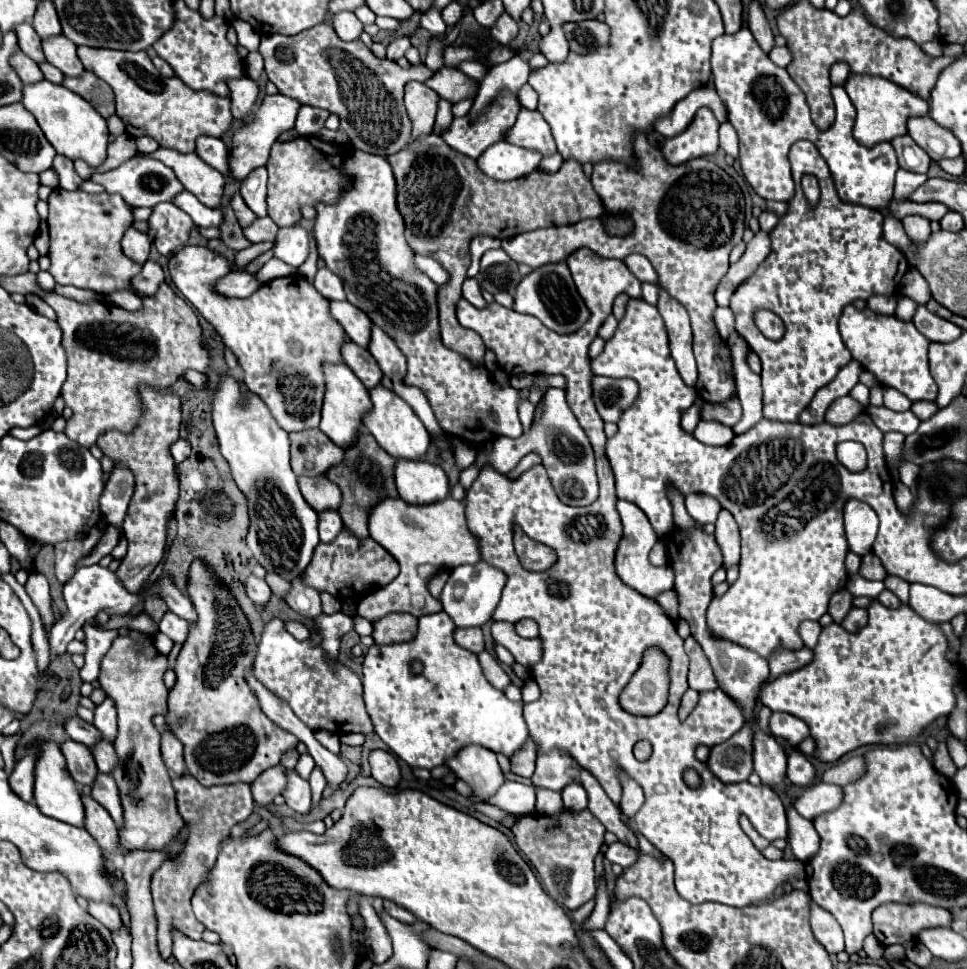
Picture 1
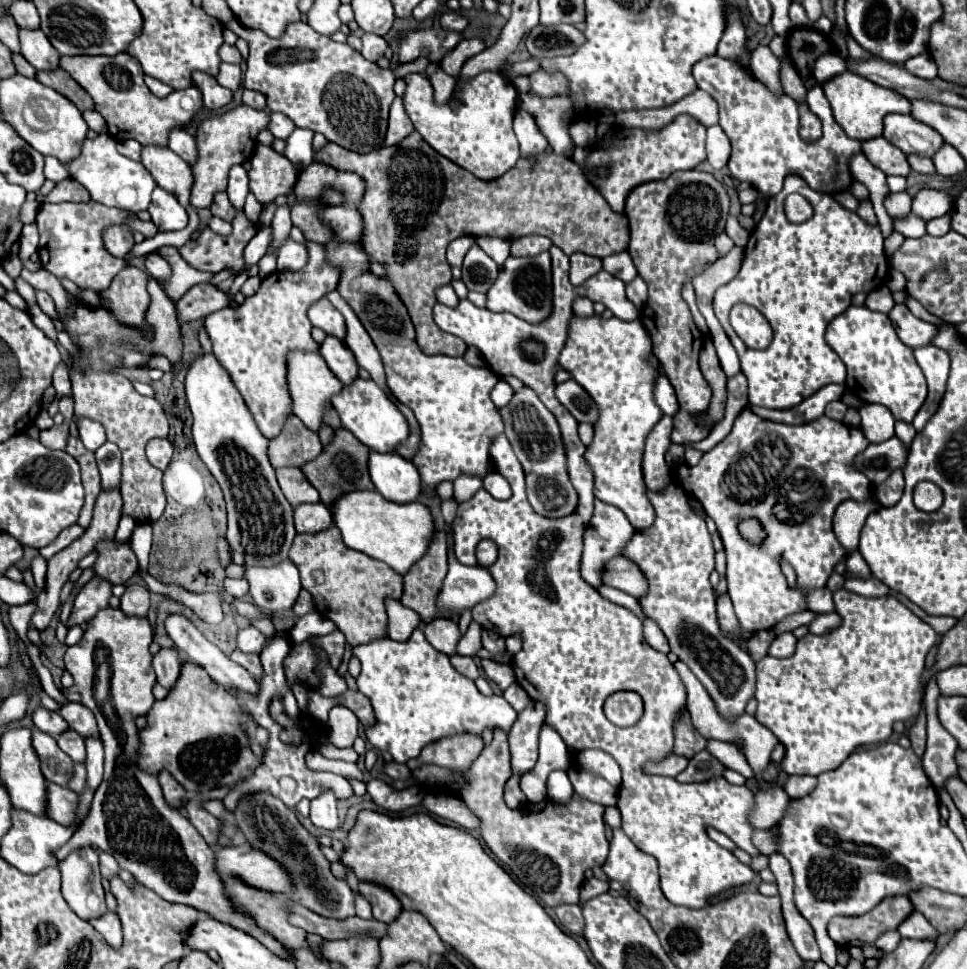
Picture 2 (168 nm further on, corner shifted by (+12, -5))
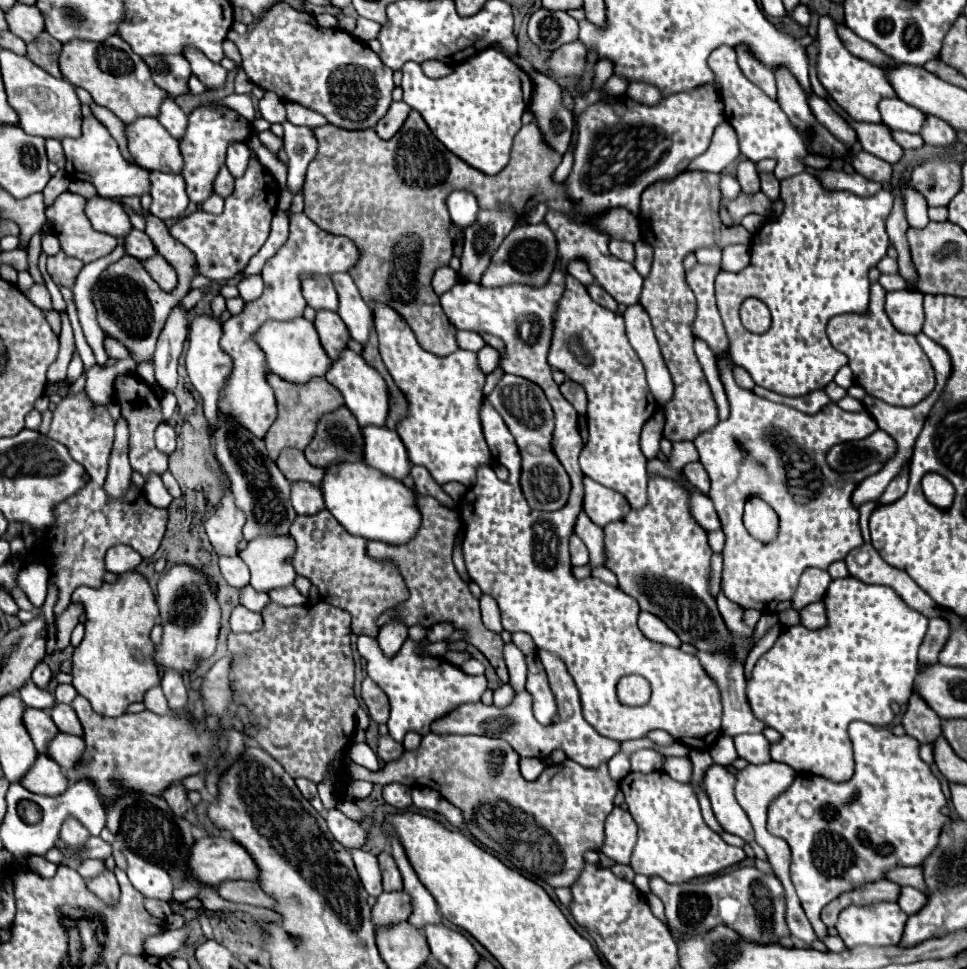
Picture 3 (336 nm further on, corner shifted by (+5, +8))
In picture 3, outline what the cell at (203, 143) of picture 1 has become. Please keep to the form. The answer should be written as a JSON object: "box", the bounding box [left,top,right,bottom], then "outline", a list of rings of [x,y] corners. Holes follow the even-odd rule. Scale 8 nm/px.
{"box":[158,100,188,138],"outline":[[[164,100],[160,114],[158,114],[158,122],[174,136],[174,138],[182,138],[186,128],[188,128],[188,116],[180,110],[180,106],[174,100]]]}

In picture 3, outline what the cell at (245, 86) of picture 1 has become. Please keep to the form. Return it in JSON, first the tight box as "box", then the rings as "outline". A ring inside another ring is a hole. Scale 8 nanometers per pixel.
{"box":[184,48,228,88],"outline":[[[184,48],[184,58],[190,62],[192,66],[192,74],[198,76],[198,80],[206,86],[206,88],[222,88],[226,82],[228,72],[220,66],[214,64],[212,60],[208,60],[200,50],[196,48]]]}

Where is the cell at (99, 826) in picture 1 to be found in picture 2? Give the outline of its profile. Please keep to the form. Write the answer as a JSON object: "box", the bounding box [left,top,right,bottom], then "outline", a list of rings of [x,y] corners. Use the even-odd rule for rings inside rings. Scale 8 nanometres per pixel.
{"box":[45,783,77,825],"outline":[[[47,783],[45,813],[61,825],[73,823],[73,809],[77,809],[77,795],[61,785]]]}

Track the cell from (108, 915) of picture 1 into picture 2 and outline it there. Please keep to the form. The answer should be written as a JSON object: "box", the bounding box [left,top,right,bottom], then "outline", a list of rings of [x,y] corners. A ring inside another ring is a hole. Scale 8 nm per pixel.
{"box":[61,847,105,917],"outline":[[[81,847],[71,851],[61,863],[63,897],[69,907],[81,917],[99,917],[105,913],[105,895],[99,875],[97,851],[93,847]]]}

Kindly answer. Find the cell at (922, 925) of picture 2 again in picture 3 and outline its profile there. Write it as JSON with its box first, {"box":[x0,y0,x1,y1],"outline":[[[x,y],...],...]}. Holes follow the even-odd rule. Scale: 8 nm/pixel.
{"box":[898,886,928,916],"outline":[[[908,886],[902,888],[902,894],[900,894],[900,898],[898,898],[898,906],[900,906],[908,916],[920,912],[920,908],[924,908],[924,902],[928,902],[926,894],[922,894],[922,892],[916,890],[916,888],[908,888]]]}

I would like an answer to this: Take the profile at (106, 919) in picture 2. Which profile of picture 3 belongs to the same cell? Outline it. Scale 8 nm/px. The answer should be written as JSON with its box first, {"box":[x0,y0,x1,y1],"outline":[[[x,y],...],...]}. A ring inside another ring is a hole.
{"box":[88,870,120,906],"outline":[[[104,870],[102,874],[94,876],[88,882],[88,890],[94,892],[100,900],[104,900],[104,904],[108,906],[116,906],[118,898],[120,898],[120,888],[116,882],[116,876],[110,870]]]}

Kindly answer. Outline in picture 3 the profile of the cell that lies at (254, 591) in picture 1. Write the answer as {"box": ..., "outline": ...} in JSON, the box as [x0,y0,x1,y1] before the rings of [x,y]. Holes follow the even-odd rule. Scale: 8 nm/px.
{"box":[220,556,250,588],"outline":[[[238,556],[236,558],[220,558],[220,572],[230,586],[244,588],[244,584],[250,582],[248,566]]]}

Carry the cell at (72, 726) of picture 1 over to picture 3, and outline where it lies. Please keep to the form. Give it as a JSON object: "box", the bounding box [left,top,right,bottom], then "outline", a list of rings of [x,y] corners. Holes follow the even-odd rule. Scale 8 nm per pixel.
{"box":[20,682,56,710],"outline":[[[28,682],[24,688],[20,688],[20,698],[26,706],[40,710],[52,710],[52,704],[56,704],[56,698],[48,690],[38,688],[34,682]]]}

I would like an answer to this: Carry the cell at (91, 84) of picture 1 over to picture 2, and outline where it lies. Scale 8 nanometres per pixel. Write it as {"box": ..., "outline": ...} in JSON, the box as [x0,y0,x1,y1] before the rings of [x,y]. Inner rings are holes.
{"box":[35,67,93,111],"outline":[[[59,67],[53,71],[37,71],[35,79],[55,91],[59,91],[61,95],[65,95],[69,101],[73,101],[81,111],[85,109],[93,109],[93,101],[91,97]]]}

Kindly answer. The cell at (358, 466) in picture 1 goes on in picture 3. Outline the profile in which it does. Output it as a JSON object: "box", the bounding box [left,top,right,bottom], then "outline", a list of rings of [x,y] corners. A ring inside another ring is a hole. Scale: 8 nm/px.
{"box":[304,406,364,470],"outline":[[[342,406],[336,412],[322,416],[316,428],[316,436],[312,438],[304,454],[312,466],[318,466],[324,470],[334,462],[364,462],[364,436],[352,412],[348,412],[348,408]]]}

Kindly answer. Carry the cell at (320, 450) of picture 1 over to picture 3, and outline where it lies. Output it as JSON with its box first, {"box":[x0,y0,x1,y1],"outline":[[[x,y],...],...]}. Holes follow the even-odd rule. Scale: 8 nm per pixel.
{"box":[266,372,344,460],"outline":[[[270,372],[268,382],[274,388],[276,400],[278,400],[278,418],[266,434],[266,446],[268,446],[268,454],[272,460],[276,460],[284,448],[304,450],[316,432],[316,424],[320,416],[344,406],[340,392],[336,392],[336,388],[332,388],[332,384],[328,384],[324,378],[314,378],[304,386],[294,386]]]}

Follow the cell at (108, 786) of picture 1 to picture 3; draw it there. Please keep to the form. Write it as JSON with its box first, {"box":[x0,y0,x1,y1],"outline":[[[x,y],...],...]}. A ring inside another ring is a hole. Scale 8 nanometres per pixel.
{"box":[48,732,84,770],"outline":[[[62,732],[48,746],[50,758],[54,758],[62,766],[62,770],[72,770],[76,766],[76,760],[80,758],[80,752],[84,752],[82,738],[68,736]]]}

